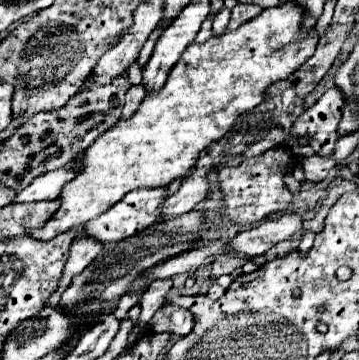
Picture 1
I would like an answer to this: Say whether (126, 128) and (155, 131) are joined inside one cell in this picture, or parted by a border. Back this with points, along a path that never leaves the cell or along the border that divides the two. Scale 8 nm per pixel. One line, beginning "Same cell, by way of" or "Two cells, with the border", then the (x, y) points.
Same cell, by way of (140, 132)

